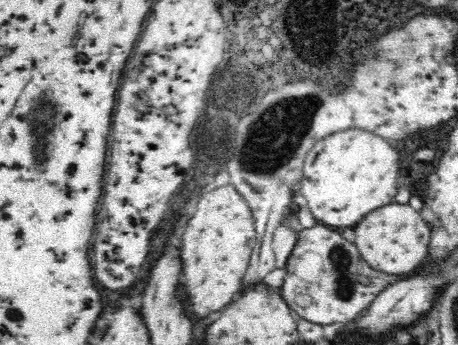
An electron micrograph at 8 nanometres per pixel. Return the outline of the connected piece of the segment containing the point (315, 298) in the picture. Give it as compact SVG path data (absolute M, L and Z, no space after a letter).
M317 224L310 229L300 231L296 249L288 259L285 269L286 279L282 290L282 298L292 307L300 318L318 325L330 325L341 321L348 323L356 319L363 309L368 309L378 294L398 281L410 281L412 277L422 277L424 272L433 272L433 261L425 259L414 272L396 276L383 271L374 271L360 255L360 251L344 239L338 231L324 224Z

